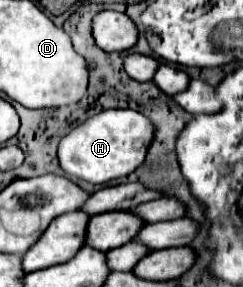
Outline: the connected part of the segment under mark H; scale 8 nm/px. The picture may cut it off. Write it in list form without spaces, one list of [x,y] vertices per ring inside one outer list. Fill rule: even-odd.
[[[103,110],[71,130],[59,144],[59,164],[75,178],[105,184],[117,178],[125,178],[135,172],[147,154],[147,144],[151,144],[155,134],[153,122],[135,110]],[[135,140],[143,140],[143,148],[133,148]]]

